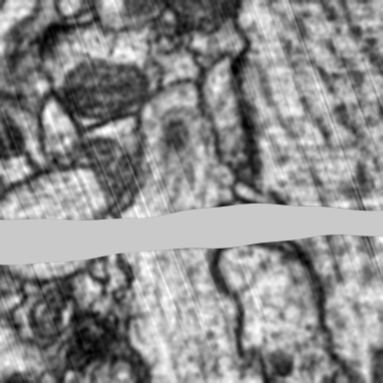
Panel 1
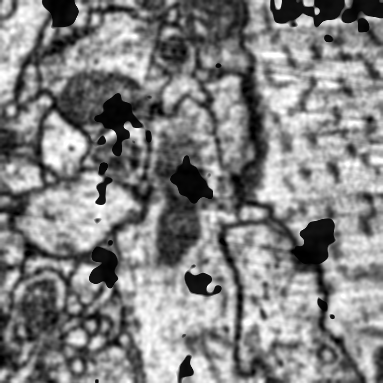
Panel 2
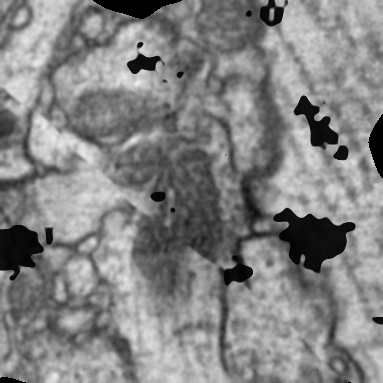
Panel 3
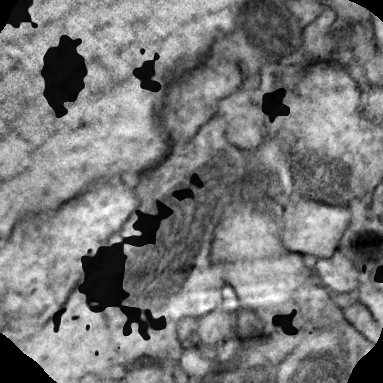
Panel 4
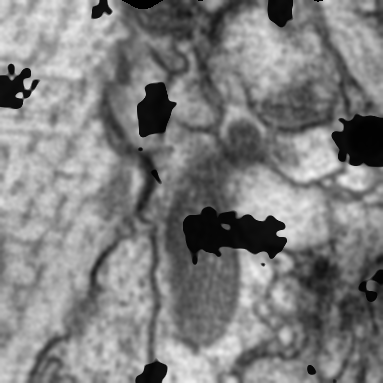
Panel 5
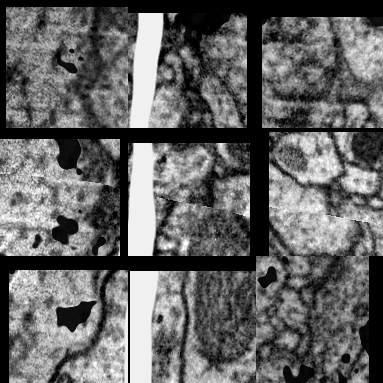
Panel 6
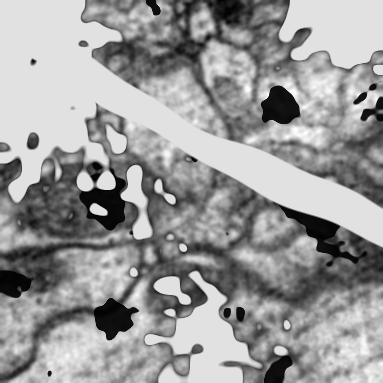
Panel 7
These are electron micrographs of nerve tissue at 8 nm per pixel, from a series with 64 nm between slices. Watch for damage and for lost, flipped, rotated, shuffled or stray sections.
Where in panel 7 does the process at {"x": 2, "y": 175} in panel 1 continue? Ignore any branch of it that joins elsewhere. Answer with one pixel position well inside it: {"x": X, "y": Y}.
{"x": 202, "y": 21}

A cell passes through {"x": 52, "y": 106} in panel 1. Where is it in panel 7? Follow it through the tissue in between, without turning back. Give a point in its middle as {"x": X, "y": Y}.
{"x": 228, "y": 72}

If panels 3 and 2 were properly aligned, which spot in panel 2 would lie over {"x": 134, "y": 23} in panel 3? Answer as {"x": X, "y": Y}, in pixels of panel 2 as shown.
{"x": 121, "y": 11}

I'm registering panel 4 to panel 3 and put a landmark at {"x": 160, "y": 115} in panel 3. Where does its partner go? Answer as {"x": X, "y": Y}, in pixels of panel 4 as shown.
{"x": 277, "y": 143}

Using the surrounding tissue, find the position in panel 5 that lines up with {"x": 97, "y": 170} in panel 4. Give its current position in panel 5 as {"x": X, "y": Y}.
{"x": 101, "y": 227}

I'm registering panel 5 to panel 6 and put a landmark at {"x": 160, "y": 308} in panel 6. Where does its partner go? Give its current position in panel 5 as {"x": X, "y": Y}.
{"x": 130, "y": 292}

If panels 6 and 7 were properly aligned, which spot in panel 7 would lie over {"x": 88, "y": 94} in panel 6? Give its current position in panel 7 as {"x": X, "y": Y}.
{"x": 289, "y": 289}

